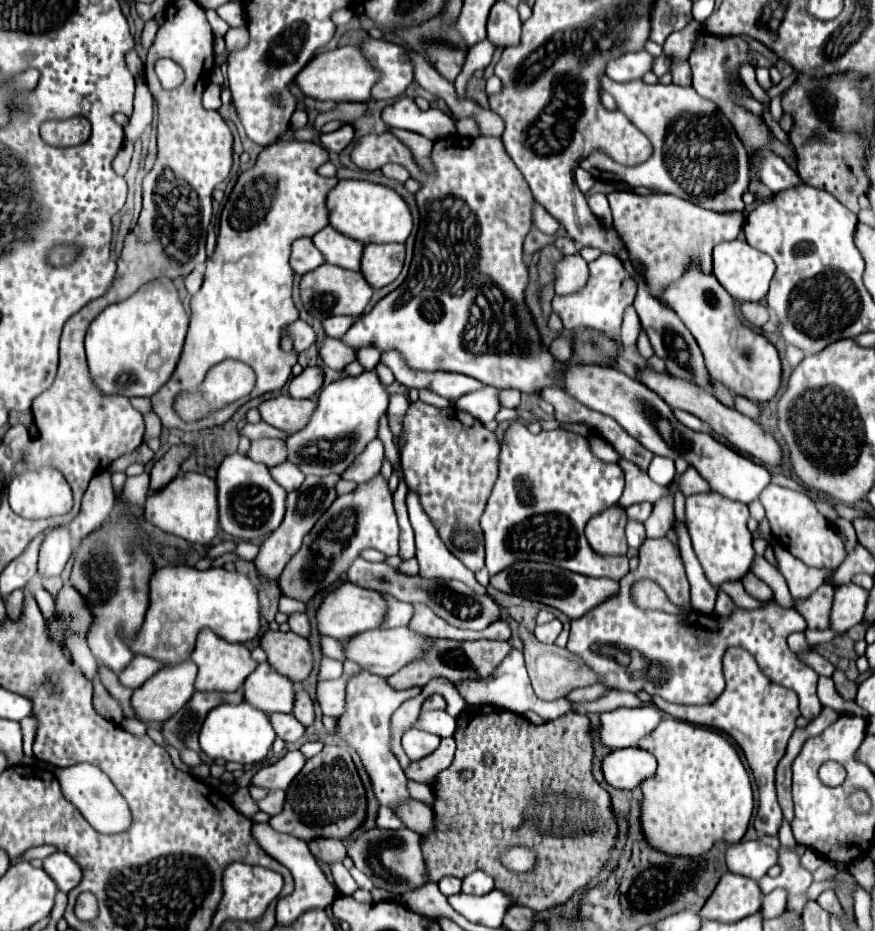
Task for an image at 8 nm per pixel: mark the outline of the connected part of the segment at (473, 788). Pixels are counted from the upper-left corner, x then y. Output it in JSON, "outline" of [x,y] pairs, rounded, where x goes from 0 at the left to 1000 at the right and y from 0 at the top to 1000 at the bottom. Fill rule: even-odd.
{"outline":[[[536,759],[520,785],[520,796],[522,809],[515,824],[495,839],[497,895],[481,903],[490,946],[499,948],[509,940],[529,944],[550,933],[566,944],[568,955],[582,957],[611,979],[646,972],[659,957],[671,955],[671,948],[694,931],[705,905],[705,880],[701,880],[696,852],[675,832],[680,805],[671,768],[648,766],[634,774],[609,779],[598,768],[573,759]],[[557,809],[563,811],[563,822],[554,820]],[[529,826],[541,826],[541,835],[529,837]],[[582,908],[609,910],[616,916],[616,933],[595,940],[579,936],[570,927],[570,916]]]}

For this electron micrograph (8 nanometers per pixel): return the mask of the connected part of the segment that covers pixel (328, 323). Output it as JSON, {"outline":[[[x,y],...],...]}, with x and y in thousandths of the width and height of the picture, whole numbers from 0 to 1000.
{"outline":[[[385,338],[385,340],[374,340],[371,345],[369,345],[369,353],[371,353],[371,358],[376,360],[376,362],[390,362],[390,360],[394,360],[394,356],[403,349],[403,340],[399,340],[399,338]]]}

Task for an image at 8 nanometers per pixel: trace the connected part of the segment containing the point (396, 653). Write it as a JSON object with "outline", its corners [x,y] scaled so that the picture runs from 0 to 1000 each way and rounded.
{"outline":[[[451,673],[451,676],[426,676],[413,682],[406,682],[403,686],[399,686],[394,701],[397,701],[397,708],[410,712],[417,721],[435,727],[445,727],[454,723],[458,716],[463,716],[463,712],[470,712],[474,708],[486,708],[486,704],[493,697],[495,697],[495,684],[470,678],[467,673]]]}

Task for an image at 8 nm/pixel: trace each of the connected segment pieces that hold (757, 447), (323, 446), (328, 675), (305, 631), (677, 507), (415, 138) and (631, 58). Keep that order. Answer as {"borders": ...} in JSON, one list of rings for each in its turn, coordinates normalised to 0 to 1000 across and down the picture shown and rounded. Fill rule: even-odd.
{"borders":[[[[737,390],[735,392],[728,392],[728,407],[739,414],[744,420],[749,420],[765,437],[769,439],[778,439],[778,441],[785,441],[794,448],[799,448],[803,454],[808,454],[819,467],[829,469],[835,478],[840,478],[842,482],[874,495],[874,497],[881,497],[881,499],[890,499],[893,497],[893,491],[895,491],[895,484],[893,484],[893,478],[879,467],[874,465],[861,450],[847,446],[845,441],[835,439],[835,437],[829,437],[826,433],[822,433],[810,420],[797,416],[794,411],[787,411],[778,405],[771,405],[771,403],[765,403],[765,401],[751,401],[746,398],[744,394],[739,394]]],[[[415,398],[408,405],[392,405],[369,416],[365,435],[351,459],[328,472],[330,495],[342,499],[349,510],[376,510],[394,506],[408,489],[431,469],[433,450],[442,444],[445,422],[433,409],[431,398]]],[[[369,706],[367,710],[367,721],[365,721],[365,729],[387,729],[392,723],[392,712],[390,710],[383,710],[383,708],[376,708],[376,706]]],[[[337,658],[330,663],[330,671],[333,676],[339,680],[339,682],[346,682],[349,686],[355,684],[355,671],[353,671],[353,663],[351,661],[344,661],[344,658]]],[[[774,524],[774,527],[773,527],[771,534],[770,534],[770,554],[776,561],[778,561],[779,563],[782,563],[784,565],[784,562],[783,562],[783,534],[778,530],[776,524]]],[[[449,139],[449,143],[472,162],[477,175],[483,179],[483,182],[490,182],[490,164],[493,164],[493,158],[495,158],[495,151],[483,147],[483,145],[477,145],[477,143],[470,143],[470,141],[461,141],[461,139]]],[[[721,55],[712,57],[710,61],[703,61],[694,68],[694,83],[701,87],[721,87],[721,85],[733,85],[739,76],[744,76],[746,61],[739,55]]]]}

